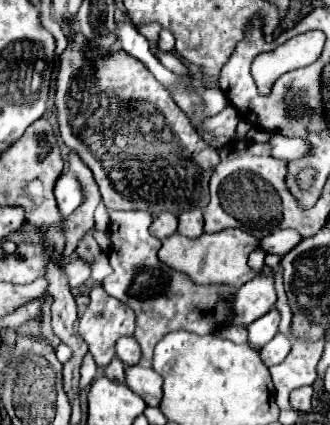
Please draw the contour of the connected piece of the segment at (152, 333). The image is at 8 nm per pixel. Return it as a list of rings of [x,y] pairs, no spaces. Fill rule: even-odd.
[[[110,212],[112,250],[108,256],[114,272],[102,282],[104,290],[110,296],[126,302],[136,312],[134,338],[138,340],[142,356],[146,360],[152,360],[154,346],[174,330],[212,334],[218,328],[224,328],[228,324],[228,316],[232,312],[232,298],[236,292],[230,286],[198,286],[190,282],[190,278],[186,278],[184,274],[160,262],[156,256],[160,240],[148,232],[150,224],[150,212]],[[218,294],[224,300],[218,300]],[[210,312],[212,316],[206,316]]]

